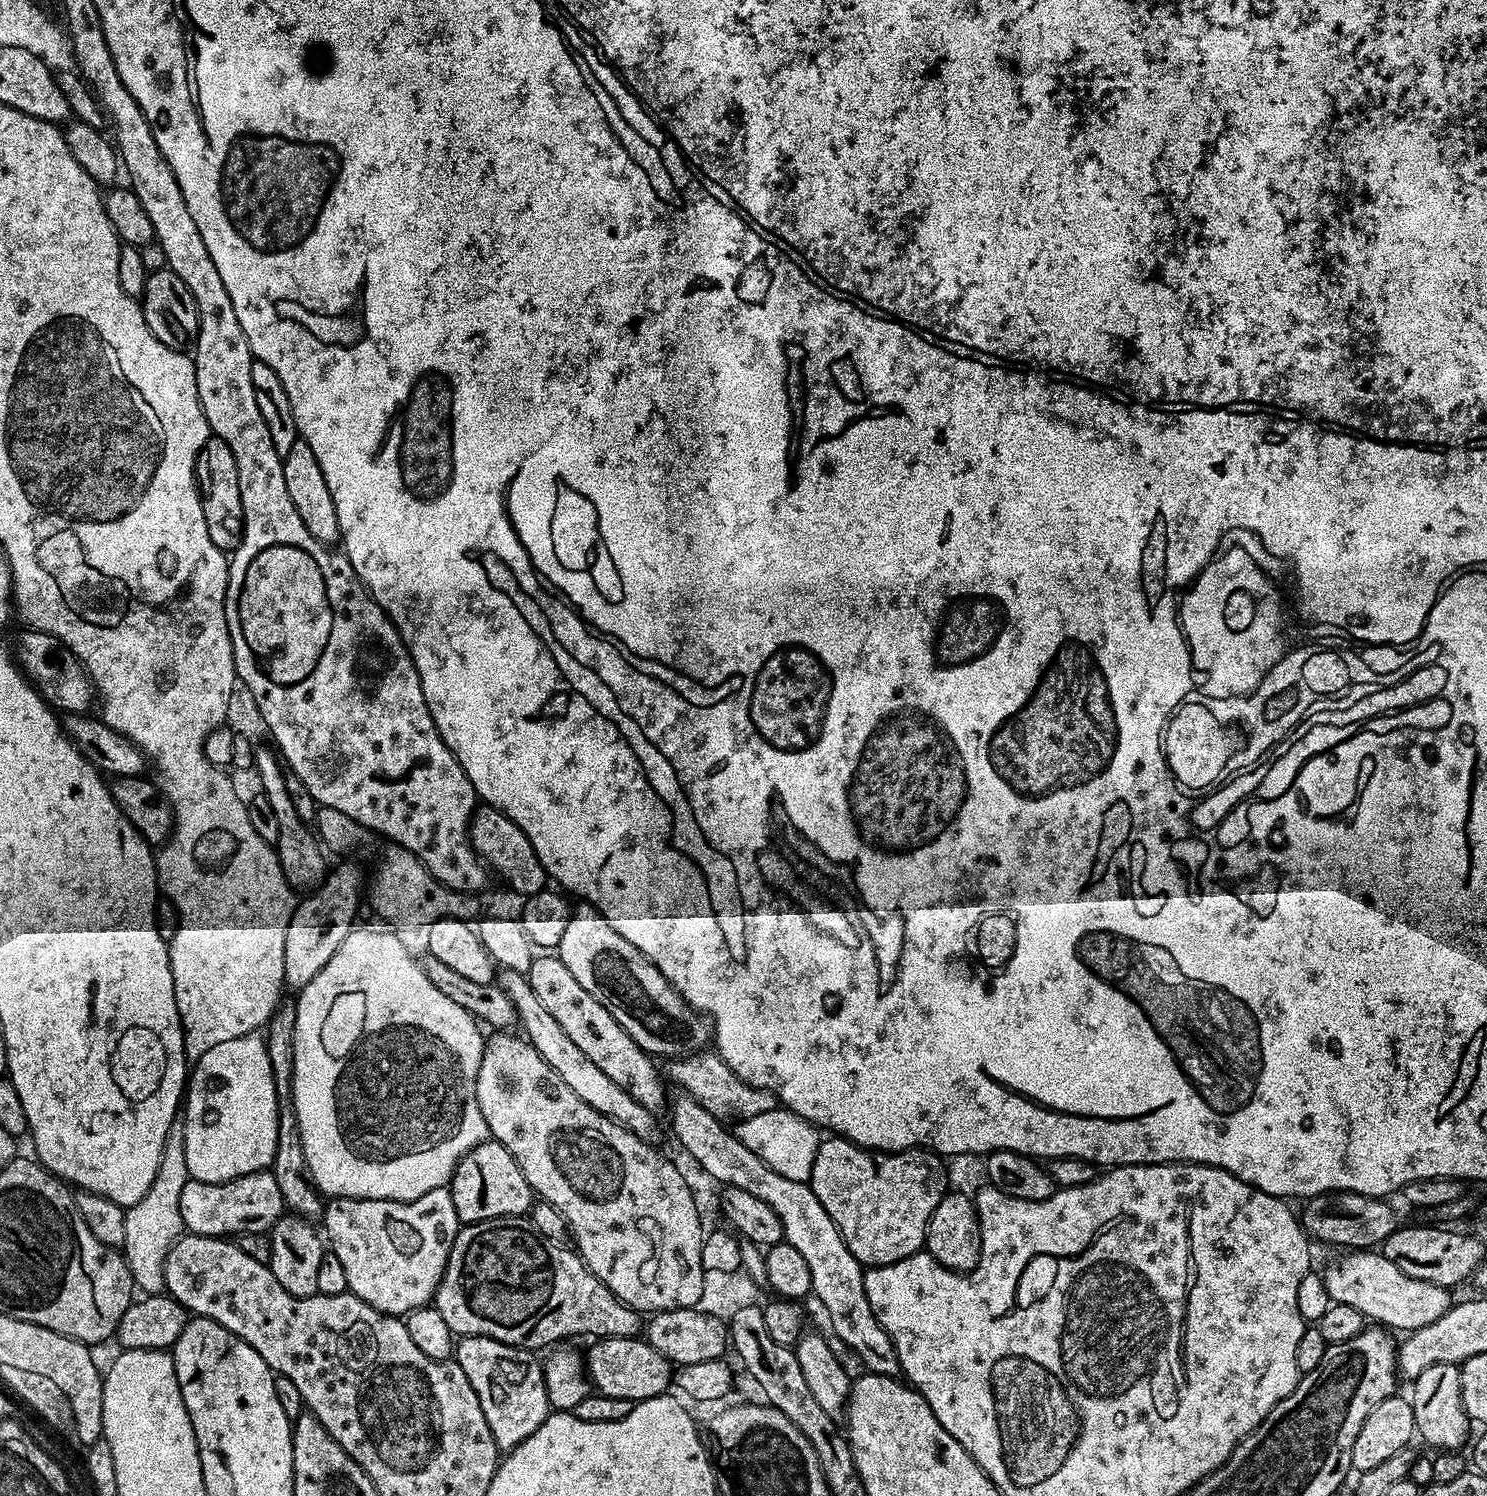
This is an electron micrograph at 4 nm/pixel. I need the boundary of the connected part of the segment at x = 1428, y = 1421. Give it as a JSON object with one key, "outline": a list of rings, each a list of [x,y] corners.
{"outline":[[[1432,1364],[1411,1385],[1410,1399],[1414,1410],[1416,1436],[1424,1439],[1432,1450],[1460,1450],[1469,1443],[1470,1421],[1462,1406],[1460,1369],[1455,1364]]]}

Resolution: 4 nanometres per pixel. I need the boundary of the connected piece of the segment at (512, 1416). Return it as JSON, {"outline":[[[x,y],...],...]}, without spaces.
{"outline":[[[461,1336],[454,1348],[455,1363],[462,1366],[462,1370],[466,1374],[466,1378],[470,1378],[470,1386],[474,1386],[474,1394],[478,1394],[480,1405],[482,1406],[482,1414],[486,1414],[486,1422],[490,1426],[490,1430],[496,1439],[496,1447],[501,1453],[507,1454],[512,1449],[517,1448],[526,1438],[530,1438],[530,1434],[534,1434],[534,1430],[538,1430],[538,1426],[542,1426],[542,1422],[550,1414],[550,1405],[548,1403],[548,1395],[546,1394],[546,1382],[544,1381],[544,1366],[538,1359],[537,1353],[527,1348],[515,1348],[509,1344],[498,1342],[494,1338],[486,1338],[485,1336]]]}

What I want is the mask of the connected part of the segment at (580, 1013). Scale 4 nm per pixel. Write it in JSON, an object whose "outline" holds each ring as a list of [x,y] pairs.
{"outline":[[[537,955],[527,977],[534,994],[546,1007],[547,1012],[551,1013],[551,1017],[562,1026],[567,1037],[583,1054],[602,1070],[606,1078],[613,1079],[618,1086],[625,1088],[630,1096],[636,1102],[641,1102],[643,1108],[650,1110],[652,1115],[661,1115],[660,1112],[667,1109],[668,1097],[666,1098],[664,1084],[656,1070],[657,1061],[640,1049],[638,1042],[634,1042],[634,1038],[630,1038],[630,1034],[626,1034],[626,1030],[622,1030],[622,1026],[614,1022],[614,1014],[610,1014],[610,1010],[606,1010],[606,1006],[602,1006],[602,1002],[598,1002],[594,994],[589,994],[577,982],[574,974],[566,970],[559,955]]]}

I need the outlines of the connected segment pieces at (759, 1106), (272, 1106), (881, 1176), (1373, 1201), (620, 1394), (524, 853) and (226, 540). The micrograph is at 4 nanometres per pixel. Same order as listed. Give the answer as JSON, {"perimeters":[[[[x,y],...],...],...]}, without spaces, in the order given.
{"perimeters":[[[[715,1051],[695,1052],[692,1056],[682,1056],[671,1061],[672,1080],[687,1095],[692,1096],[706,1111],[714,1114],[722,1122],[739,1122],[746,1118],[755,1118],[757,1114],[766,1114],[766,1110],[778,1107],[773,1092],[758,1086],[750,1086],[726,1066],[726,1062]]],[[[263,1035],[230,1038],[230,1042],[222,1042],[199,1056],[186,1081],[182,1119],[191,1179],[222,1184],[236,1176],[271,1169],[271,1151],[248,1152],[252,1140],[271,1137],[277,1126],[275,1082]]],[[[832,1134],[820,1141],[818,1154],[814,1158],[814,1170],[812,1171],[810,1183],[814,1194],[818,1198],[818,1202],[822,1202],[822,1206],[826,1210],[826,1214],[830,1214],[834,1226],[840,1228],[840,1233],[846,1242],[846,1246],[850,1250],[850,1254],[854,1254],[854,1258],[861,1266],[875,1266],[877,1264],[889,1264],[890,1262],[902,1262],[902,1258],[910,1258],[915,1252],[919,1252],[925,1247],[928,1238],[928,1223],[930,1222],[930,1218],[934,1214],[938,1202],[942,1202],[945,1192],[949,1191],[945,1165],[945,1161],[931,1150],[910,1148],[907,1152],[877,1152],[875,1150],[860,1148],[842,1136]]],[[[1333,1192],[1313,1196],[1302,1212],[1302,1223],[1309,1235],[1325,1245],[1341,1244],[1348,1250],[1372,1250],[1383,1245],[1384,1239],[1394,1229],[1401,1227],[1402,1220],[1396,1217],[1389,1201],[1375,1196],[1363,1196],[1357,1192]]],[[[609,1336],[597,1339],[593,1344],[596,1345],[586,1352],[586,1367],[591,1387],[599,1395],[639,1402],[669,1391],[674,1380],[674,1366],[665,1356],[654,1351],[647,1339]]],[[[487,806],[477,807],[472,814],[472,820],[468,824],[468,841],[477,856],[493,873],[496,872],[505,880],[507,887],[513,892],[526,897],[545,891],[550,877],[544,871],[542,862],[526,834],[506,814],[502,814],[497,808]]],[[[209,435],[196,456],[196,486],[200,490],[202,514],[206,518],[206,530],[210,534],[210,542],[218,546],[225,554],[231,554],[244,537],[244,511],[242,510],[242,494],[238,490],[238,466],[234,454],[230,454],[230,446],[222,442],[222,438]]]]}

